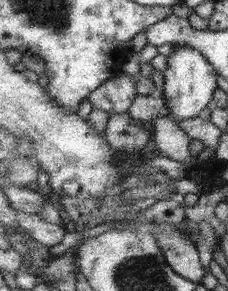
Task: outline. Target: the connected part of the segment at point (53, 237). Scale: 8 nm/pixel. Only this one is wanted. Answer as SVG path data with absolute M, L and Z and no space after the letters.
M17 211L17 214L19 214L21 228L48 248L61 244L65 238L65 233L70 229L67 224L56 225L45 221L40 213Z

